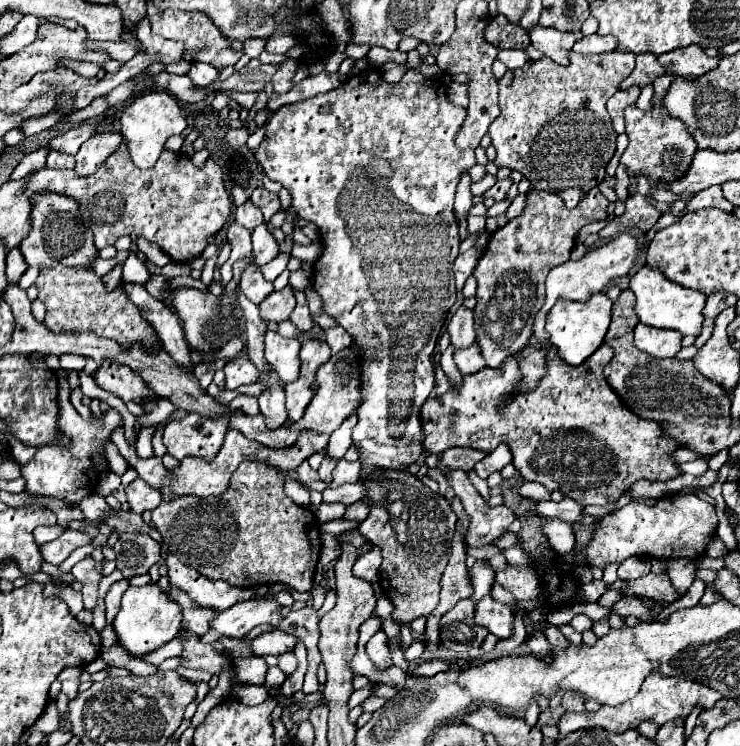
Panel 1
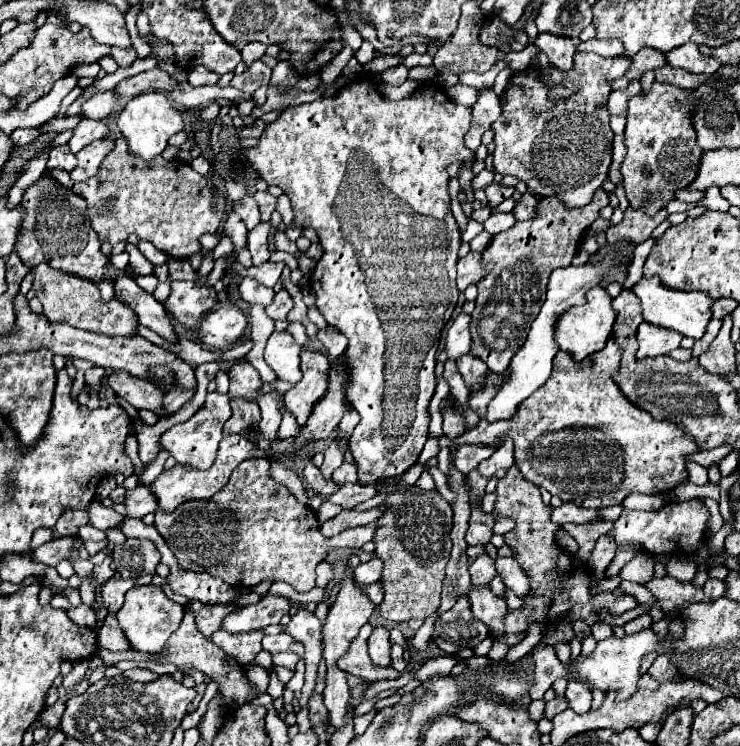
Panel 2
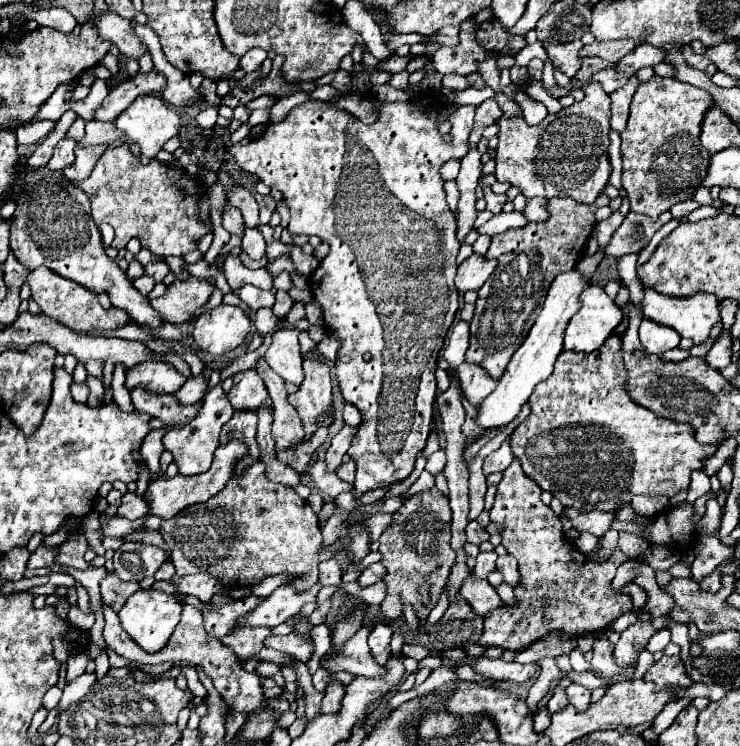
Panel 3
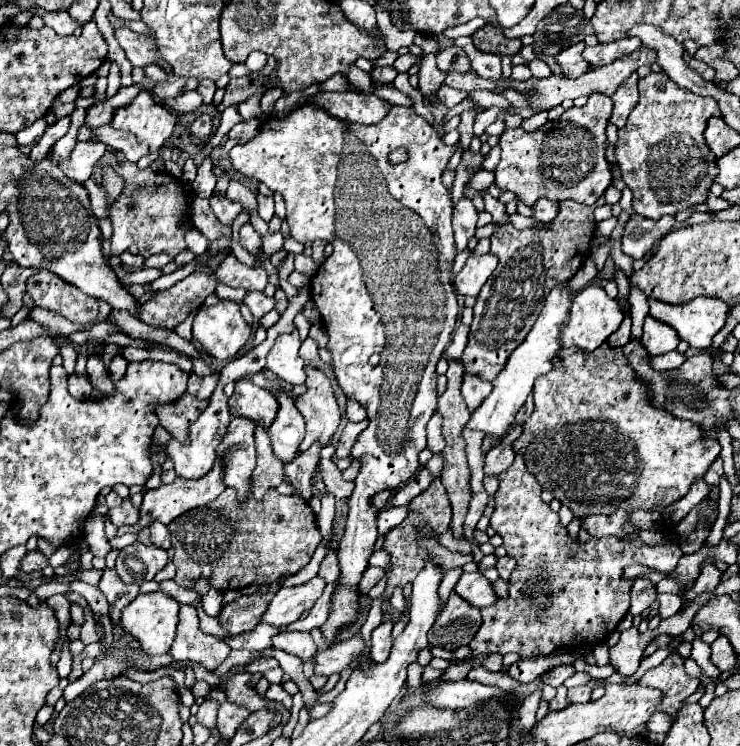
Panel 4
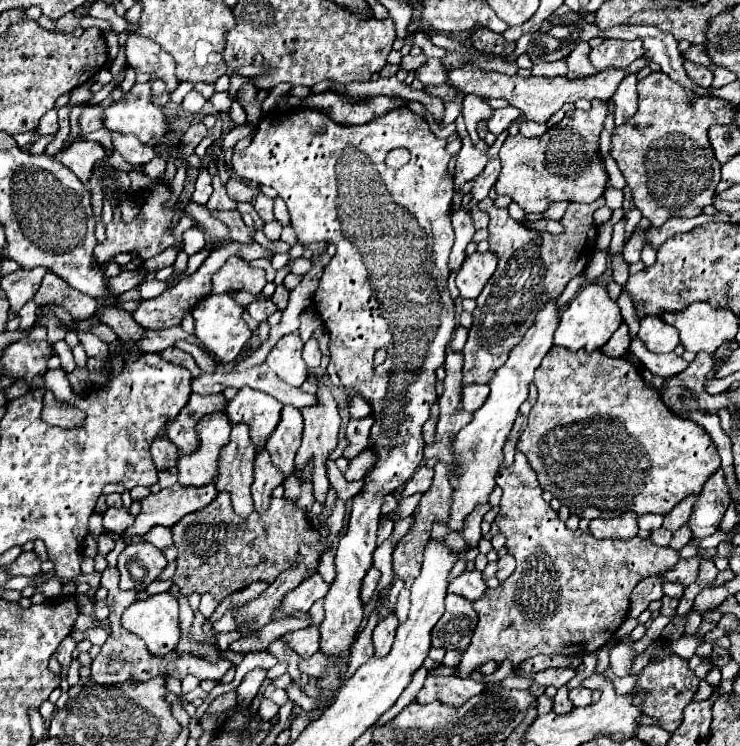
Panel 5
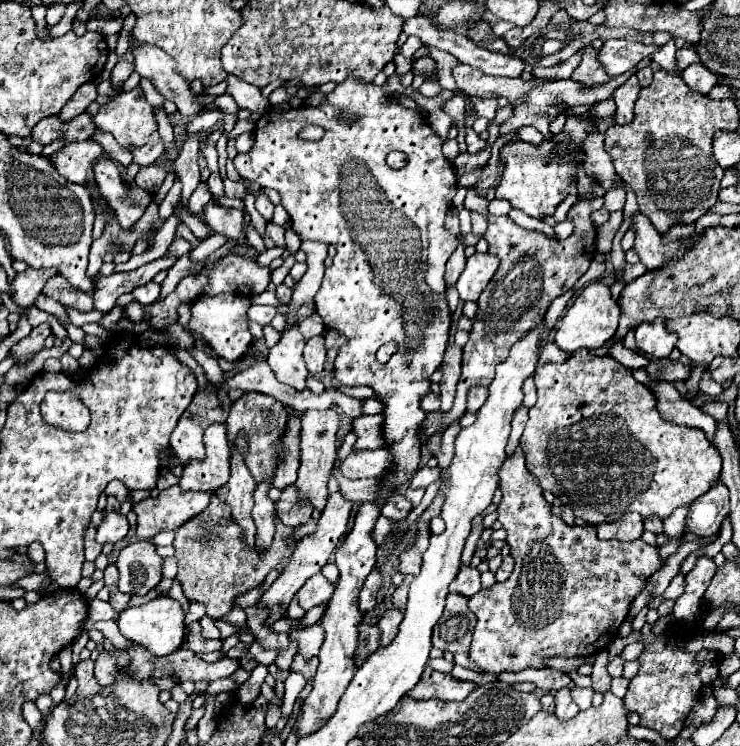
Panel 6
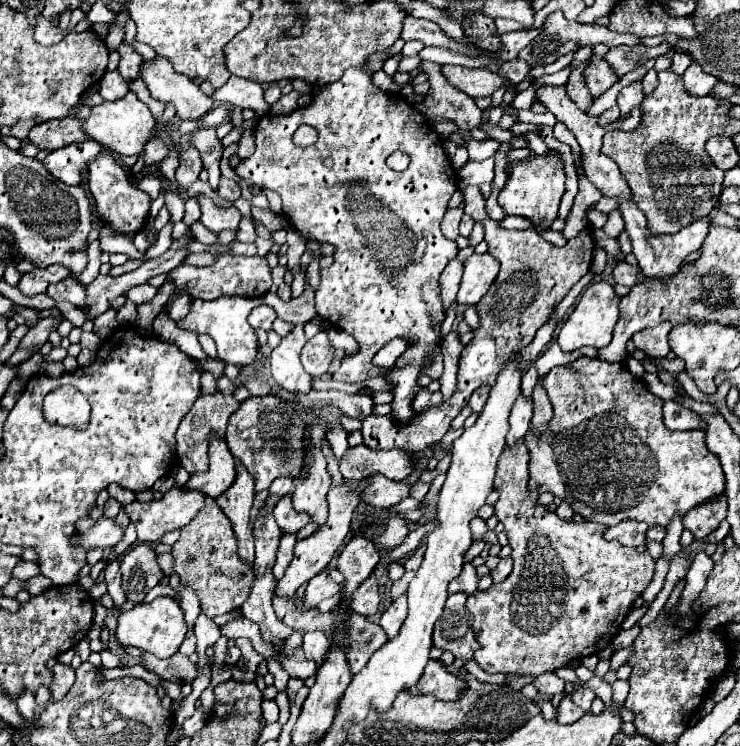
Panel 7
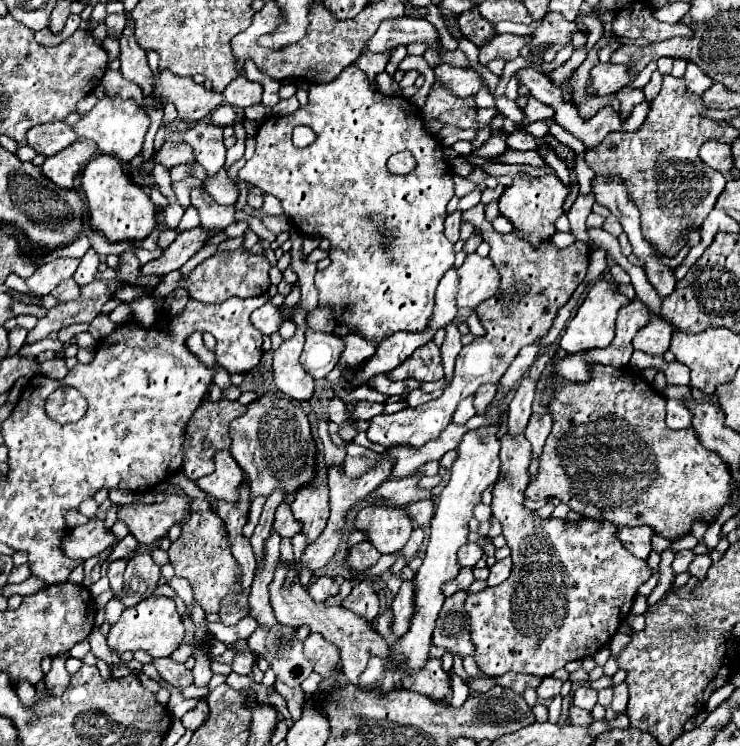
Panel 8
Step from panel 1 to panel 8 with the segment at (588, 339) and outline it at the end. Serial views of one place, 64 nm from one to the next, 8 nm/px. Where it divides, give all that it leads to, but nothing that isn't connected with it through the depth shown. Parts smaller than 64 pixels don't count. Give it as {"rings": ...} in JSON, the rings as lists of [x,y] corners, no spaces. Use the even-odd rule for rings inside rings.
{"rings":[[[596,280],[588,288],[574,318],[566,324],[558,342],[560,348],[564,348],[568,354],[576,354],[582,350],[592,350],[592,348],[606,348],[614,338],[614,324],[616,324],[618,310],[626,304],[628,304],[628,298],[618,292],[618,284],[608,282],[608,280]]]}

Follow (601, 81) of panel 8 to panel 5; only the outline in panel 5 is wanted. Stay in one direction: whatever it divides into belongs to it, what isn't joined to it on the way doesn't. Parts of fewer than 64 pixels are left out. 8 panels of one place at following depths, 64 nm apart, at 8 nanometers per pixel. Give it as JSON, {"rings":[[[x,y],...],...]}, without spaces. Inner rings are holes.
{"rings":[[[580,42],[576,44],[576,48],[564,58],[566,66],[568,66],[568,78],[584,78],[584,76],[590,76],[590,74],[596,74],[598,70],[590,64],[588,60],[588,52],[590,52],[590,46],[588,42]]]}

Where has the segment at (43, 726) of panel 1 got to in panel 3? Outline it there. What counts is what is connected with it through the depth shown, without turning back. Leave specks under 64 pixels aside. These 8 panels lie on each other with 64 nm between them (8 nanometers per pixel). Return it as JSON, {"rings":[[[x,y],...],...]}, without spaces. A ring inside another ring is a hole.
{"rings":[[[84,672],[82,676],[78,676],[76,680],[72,680],[72,682],[68,682],[68,686],[64,686],[64,694],[62,694],[62,700],[60,700],[60,710],[58,712],[62,712],[64,708],[68,708],[72,702],[78,702],[90,688],[92,688],[92,684],[96,682],[96,674],[92,672],[92,674],[88,674],[88,672]]]}

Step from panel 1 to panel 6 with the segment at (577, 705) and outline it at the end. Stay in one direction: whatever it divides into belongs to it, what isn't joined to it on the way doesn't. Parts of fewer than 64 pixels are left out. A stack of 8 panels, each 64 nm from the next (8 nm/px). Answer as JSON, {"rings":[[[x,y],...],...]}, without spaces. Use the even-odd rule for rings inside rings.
{"rings":[[[574,688],[572,690],[572,700],[580,706],[580,710],[586,710],[592,706],[592,696],[594,696],[592,688]]]}

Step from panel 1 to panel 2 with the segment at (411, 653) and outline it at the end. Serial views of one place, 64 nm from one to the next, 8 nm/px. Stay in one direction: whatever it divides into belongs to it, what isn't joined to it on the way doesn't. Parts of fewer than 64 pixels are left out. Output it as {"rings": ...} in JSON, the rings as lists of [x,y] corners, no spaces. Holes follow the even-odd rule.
{"rings":[[[436,611],[434,614],[432,614],[432,616],[429,616],[424,620],[423,625],[420,627],[415,637],[411,641],[412,649],[415,652],[420,652],[427,648],[434,630],[434,624],[438,618],[439,614]]]}

